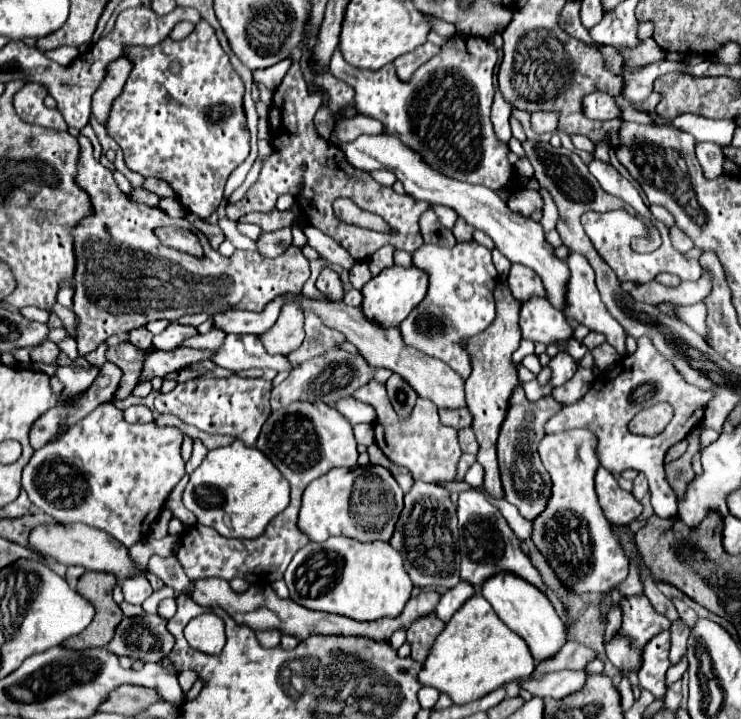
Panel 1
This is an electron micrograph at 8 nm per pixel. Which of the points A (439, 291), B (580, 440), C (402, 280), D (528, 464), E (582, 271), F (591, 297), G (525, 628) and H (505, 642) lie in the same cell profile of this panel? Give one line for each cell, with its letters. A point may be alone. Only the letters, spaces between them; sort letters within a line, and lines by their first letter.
A
B
C
D
E F
G
H

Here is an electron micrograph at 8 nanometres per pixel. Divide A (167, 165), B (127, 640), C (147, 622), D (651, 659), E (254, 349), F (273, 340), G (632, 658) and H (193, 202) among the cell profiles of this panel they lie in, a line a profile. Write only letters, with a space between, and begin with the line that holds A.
A H
B C
D
E
F
G

